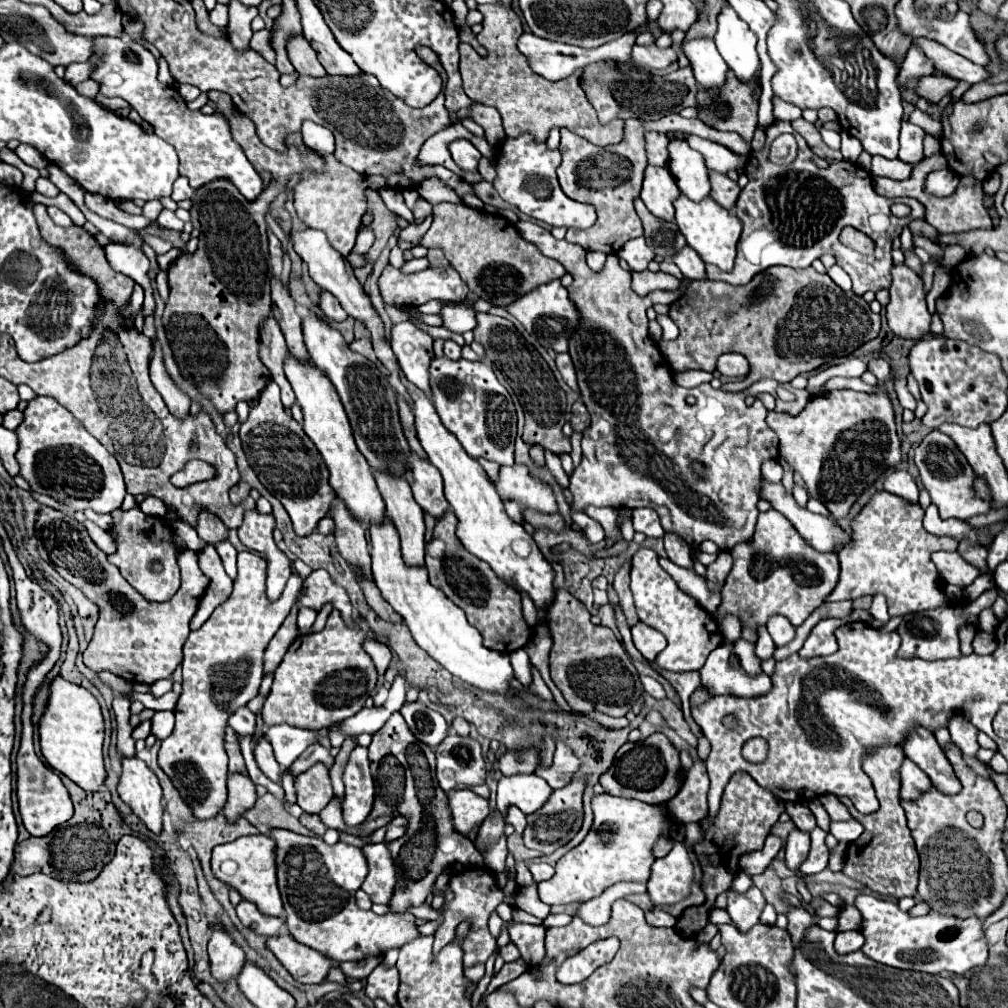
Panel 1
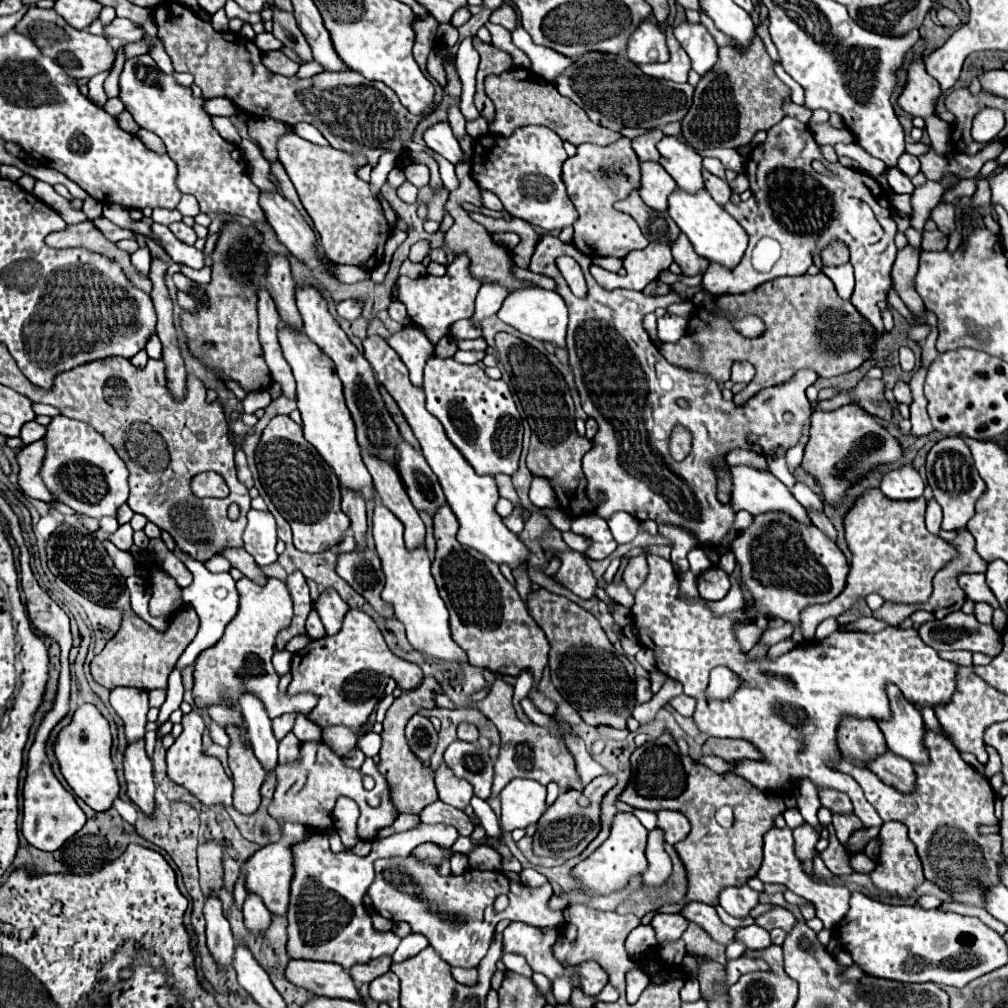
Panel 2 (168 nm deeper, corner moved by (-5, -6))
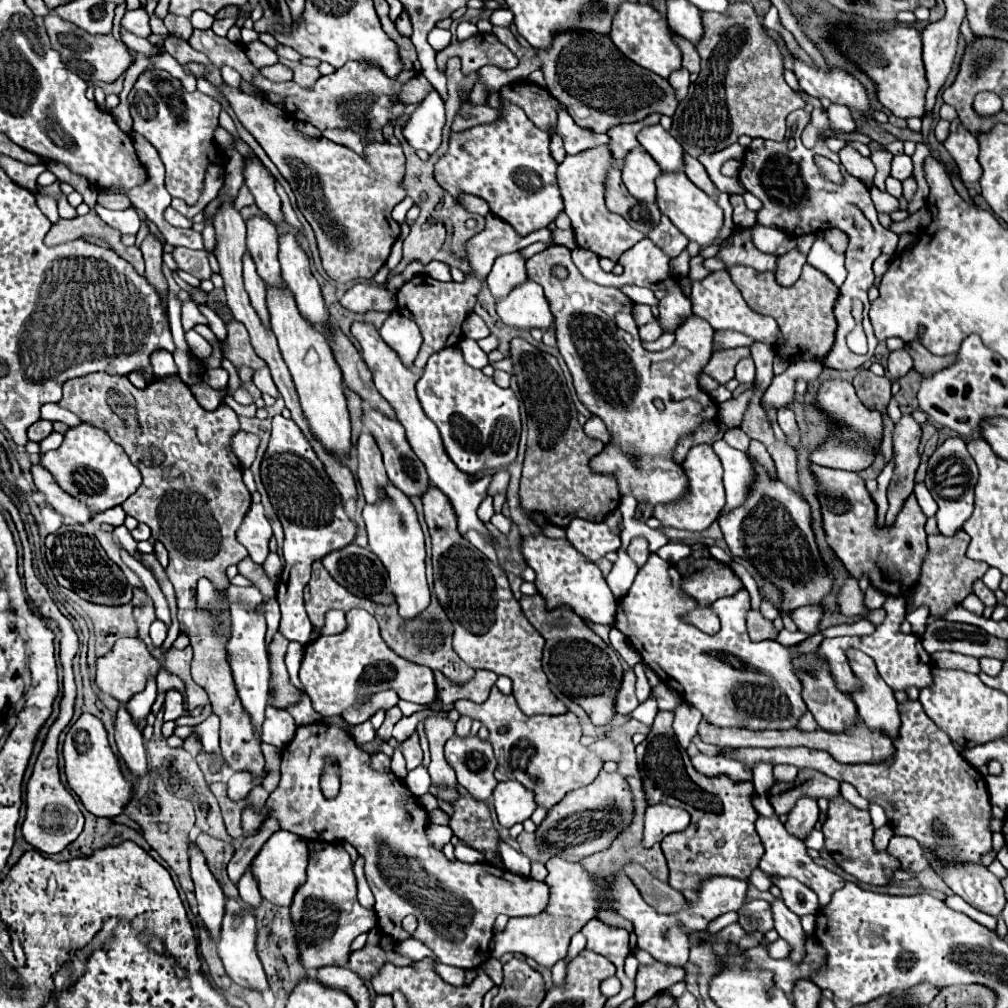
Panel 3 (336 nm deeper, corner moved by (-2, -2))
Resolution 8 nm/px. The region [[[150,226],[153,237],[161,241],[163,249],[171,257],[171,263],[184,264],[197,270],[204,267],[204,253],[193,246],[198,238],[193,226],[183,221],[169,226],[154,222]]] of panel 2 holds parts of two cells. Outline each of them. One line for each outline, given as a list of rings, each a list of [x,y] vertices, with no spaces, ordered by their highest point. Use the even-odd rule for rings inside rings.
[[[183,221],[171,223],[171,225],[169,225],[169,229],[173,235],[179,239],[179,242],[187,243],[187,245],[193,246],[197,241],[198,237],[195,234],[195,231],[193,231],[193,226],[186,225]]]
[[[152,223],[151,233],[153,237],[161,241],[163,249],[169,254],[171,263],[184,264],[193,269],[204,267],[204,253],[196,247],[179,242],[179,239],[173,235],[169,226]]]

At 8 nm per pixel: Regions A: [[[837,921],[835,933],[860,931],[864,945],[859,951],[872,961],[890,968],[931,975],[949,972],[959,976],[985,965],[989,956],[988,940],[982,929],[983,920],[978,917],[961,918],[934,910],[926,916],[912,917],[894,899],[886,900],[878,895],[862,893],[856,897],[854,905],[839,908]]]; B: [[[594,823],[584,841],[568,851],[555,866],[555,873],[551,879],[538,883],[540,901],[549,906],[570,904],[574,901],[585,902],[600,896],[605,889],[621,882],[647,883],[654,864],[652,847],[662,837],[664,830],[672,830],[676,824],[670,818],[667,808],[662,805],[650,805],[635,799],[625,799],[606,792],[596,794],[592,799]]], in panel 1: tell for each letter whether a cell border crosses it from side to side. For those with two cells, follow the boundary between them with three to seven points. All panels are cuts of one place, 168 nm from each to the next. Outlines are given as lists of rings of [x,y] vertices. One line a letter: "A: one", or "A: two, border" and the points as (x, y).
A: two, border (854, 905), (861, 918), (857, 930)
B: one

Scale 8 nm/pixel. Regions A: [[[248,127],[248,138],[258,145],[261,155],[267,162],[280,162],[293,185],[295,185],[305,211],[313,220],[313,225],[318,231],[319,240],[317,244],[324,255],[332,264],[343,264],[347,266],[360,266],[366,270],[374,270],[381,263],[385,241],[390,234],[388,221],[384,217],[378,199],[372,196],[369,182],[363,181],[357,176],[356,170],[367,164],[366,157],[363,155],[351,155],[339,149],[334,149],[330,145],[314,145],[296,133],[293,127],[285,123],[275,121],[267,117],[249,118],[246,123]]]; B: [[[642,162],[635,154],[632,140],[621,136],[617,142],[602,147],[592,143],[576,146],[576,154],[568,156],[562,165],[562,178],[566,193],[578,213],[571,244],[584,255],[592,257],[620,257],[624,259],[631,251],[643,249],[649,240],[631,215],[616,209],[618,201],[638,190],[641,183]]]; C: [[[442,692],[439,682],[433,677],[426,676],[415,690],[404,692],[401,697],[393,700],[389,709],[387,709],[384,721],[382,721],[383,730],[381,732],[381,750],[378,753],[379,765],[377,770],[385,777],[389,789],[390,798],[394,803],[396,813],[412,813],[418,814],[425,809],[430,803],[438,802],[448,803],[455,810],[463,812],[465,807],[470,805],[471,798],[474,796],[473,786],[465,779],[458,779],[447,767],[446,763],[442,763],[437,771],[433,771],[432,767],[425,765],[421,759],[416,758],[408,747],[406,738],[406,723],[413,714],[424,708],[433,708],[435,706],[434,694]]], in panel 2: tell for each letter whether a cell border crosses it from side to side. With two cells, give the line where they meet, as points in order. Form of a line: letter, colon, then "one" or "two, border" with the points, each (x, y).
A: two, border (292, 132), (283, 134), (277, 141), (276, 149), (279, 161)
B: one
C: two, border (434, 772), (433, 779), (438, 799)

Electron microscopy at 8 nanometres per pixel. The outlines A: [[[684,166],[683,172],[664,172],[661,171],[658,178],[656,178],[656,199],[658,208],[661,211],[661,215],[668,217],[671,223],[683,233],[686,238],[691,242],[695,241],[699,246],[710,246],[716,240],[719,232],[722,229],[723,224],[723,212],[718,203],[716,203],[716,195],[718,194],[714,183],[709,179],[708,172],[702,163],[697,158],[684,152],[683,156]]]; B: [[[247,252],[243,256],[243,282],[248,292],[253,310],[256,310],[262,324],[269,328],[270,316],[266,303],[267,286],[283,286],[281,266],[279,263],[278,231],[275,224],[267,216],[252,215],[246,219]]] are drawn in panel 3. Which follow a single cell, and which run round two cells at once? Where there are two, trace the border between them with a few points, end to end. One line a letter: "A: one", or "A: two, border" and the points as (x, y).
A: two, border (683, 171), (692, 183), (707, 194), (715, 197)
B: two, border (246, 252), (250, 255), (257, 274), (266, 286)

